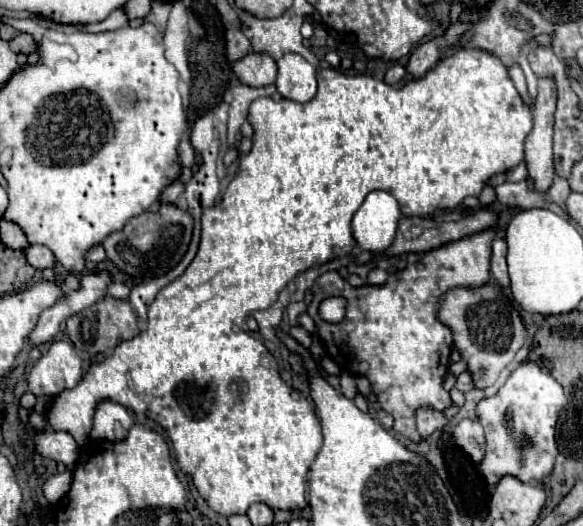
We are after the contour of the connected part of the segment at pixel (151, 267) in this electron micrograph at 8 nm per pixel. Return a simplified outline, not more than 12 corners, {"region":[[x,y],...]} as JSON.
{"region":[[159,205],[103,241],[127,275],[153,279],[181,261],[193,219]]}

